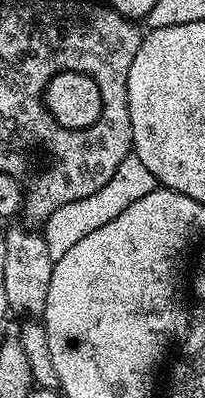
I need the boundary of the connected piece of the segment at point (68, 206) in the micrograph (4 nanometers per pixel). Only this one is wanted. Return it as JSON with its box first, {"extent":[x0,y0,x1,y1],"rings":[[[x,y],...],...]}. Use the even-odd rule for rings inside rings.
{"extent":[41,155,157,262],"rings":[[[134,155],[121,159],[121,167],[113,171],[113,179],[109,179],[105,187],[93,191],[93,195],[85,195],[85,199],[73,199],[73,203],[65,203],[65,207],[57,207],[57,211],[53,211],[53,215],[49,215],[49,219],[43,222],[41,232],[45,239],[45,247],[49,247],[49,255],[55,262],[59,261],[61,255],[65,255],[69,247],[73,247],[73,243],[85,239],[89,231],[97,231],[97,227],[105,227],[105,223],[117,219],[117,215],[125,211],[125,207],[137,203],[137,199],[149,195],[149,191],[156,188],[157,182],[153,171],[149,171],[149,167],[141,163],[141,159],[137,159]]]}

